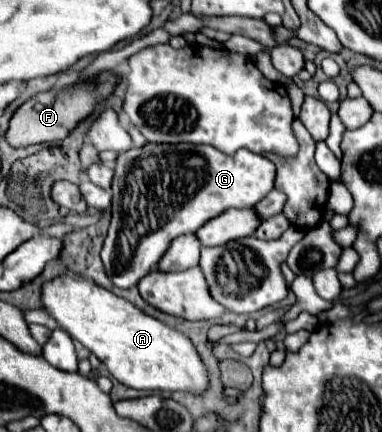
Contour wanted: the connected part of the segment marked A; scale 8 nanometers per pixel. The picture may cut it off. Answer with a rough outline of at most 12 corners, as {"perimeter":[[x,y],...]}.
{"perimeter":[[84,277],[42,305],[126,387],[204,395],[182,331]]}

